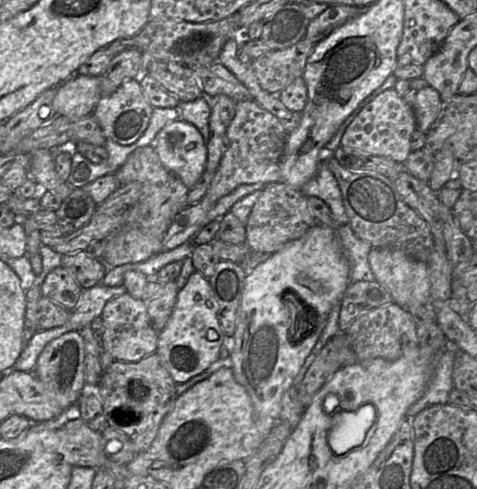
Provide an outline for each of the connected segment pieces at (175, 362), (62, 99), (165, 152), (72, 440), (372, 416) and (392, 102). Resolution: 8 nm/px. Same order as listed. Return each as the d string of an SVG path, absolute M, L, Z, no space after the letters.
M195 270L189 277L186 285L179 290L176 303L165 327L158 333L157 350L163 365L173 381L183 384L191 378L204 372L213 362L220 358L225 333L221 328L216 312L216 302L209 279Z
M76 73L56 87L53 106L57 115L83 117L93 113L100 98L100 76Z
M180 118L166 124L151 146L161 164L189 189L197 184L206 170L204 138L193 124Z
M81 418L67 421L56 430L61 440L61 457L70 465L101 468L107 459L101 445L101 433L94 431Z
M367 403L354 411L337 413L332 420L328 444L333 453L343 455L360 446L376 420L376 408Z
M393 87L377 95L360 110L343 134L340 146L350 154L382 156L404 163L412 152L410 138L415 129L413 107Z

